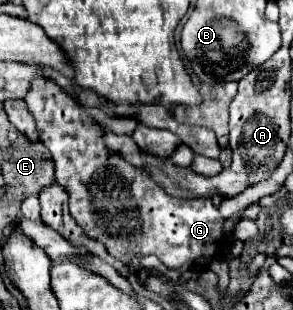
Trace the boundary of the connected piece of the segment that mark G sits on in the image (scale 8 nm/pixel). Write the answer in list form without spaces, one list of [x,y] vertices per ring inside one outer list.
[[[34,80],[28,98],[24,100],[28,110],[36,118],[36,126],[40,132],[40,142],[50,150],[54,168],[56,168],[56,182],[64,186],[70,196],[70,214],[78,222],[78,226],[88,234],[88,238],[102,242],[110,256],[128,262],[128,258],[144,258],[144,256],[158,256],[168,268],[178,270],[186,262],[206,264],[206,252],[226,252],[224,242],[228,242],[224,234],[224,218],[220,216],[218,208],[212,204],[210,198],[174,198],[164,192],[164,188],[150,178],[150,174],[142,168],[132,166],[124,160],[124,156],[110,152],[106,148],[106,128],[98,124],[80,104],[76,104],[60,86],[52,80]]]

